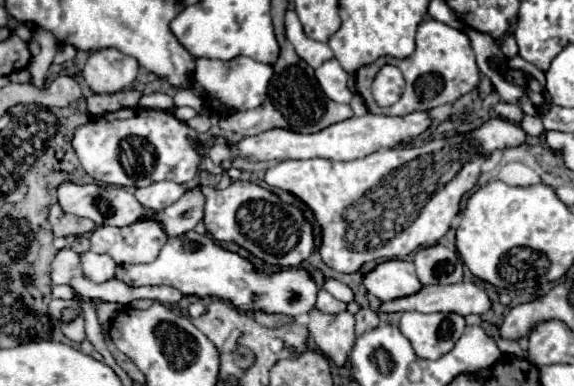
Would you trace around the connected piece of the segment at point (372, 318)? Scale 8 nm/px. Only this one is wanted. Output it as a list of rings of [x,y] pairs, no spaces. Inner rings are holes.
[[[361,308],[361,310],[355,314],[355,320],[357,320],[357,324],[355,324],[355,332],[357,332],[357,334],[363,334],[363,332],[375,328],[375,326],[379,326],[379,322],[381,322],[381,320],[379,320],[379,314],[373,312],[371,308]]]

